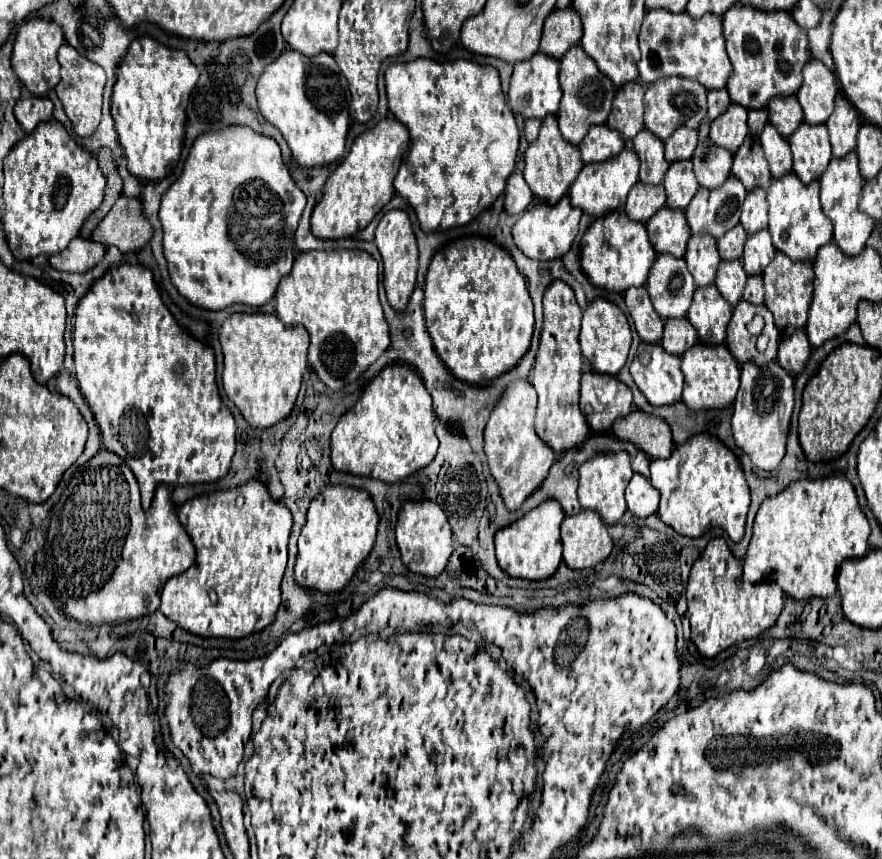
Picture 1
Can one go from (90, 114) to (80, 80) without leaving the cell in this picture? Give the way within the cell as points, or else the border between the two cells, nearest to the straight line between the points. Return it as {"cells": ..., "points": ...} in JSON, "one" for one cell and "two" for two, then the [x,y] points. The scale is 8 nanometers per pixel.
{"cells":"one","points":[[81,99]]}

